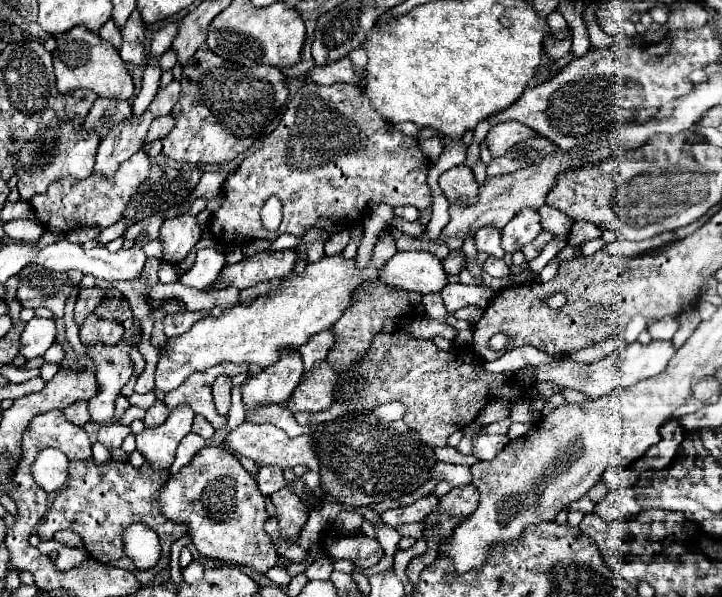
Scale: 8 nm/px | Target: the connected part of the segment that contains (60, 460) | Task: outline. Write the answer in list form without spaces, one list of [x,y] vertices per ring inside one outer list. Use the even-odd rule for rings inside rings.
[[[45,448],[33,462],[33,480],[45,492],[57,492],[67,482],[67,456],[57,448]]]

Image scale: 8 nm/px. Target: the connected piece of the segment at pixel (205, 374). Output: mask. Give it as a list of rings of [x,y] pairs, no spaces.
[[[223,362],[223,364],[211,366],[209,370],[191,374],[191,378],[187,378],[177,390],[173,390],[165,396],[165,404],[169,410],[175,410],[181,404],[189,404],[193,408],[193,412],[205,416],[215,430],[223,430],[227,424],[227,416],[221,416],[215,412],[211,384],[221,374],[233,374],[235,376],[235,374],[247,374],[247,370],[249,370],[249,364],[245,364],[245,362],[243,364]]]

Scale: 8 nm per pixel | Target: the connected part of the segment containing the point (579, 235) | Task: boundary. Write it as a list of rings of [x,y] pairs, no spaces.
[[[573,222],[573,228],[571,228],[571,234],[569,234],[569,244],[571,246],[583,246],[587,240],[593,240],[593,238],[599,238],[601,236],[601,230],[591,224],[591,222]]]

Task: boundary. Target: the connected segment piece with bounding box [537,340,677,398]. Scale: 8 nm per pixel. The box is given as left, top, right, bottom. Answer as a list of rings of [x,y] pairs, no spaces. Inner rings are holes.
[[[651,340],[651,344],[643,346],[639,342],[631,342],[625,352],[620,354],[614,351],[605,358],[585,364],[585,362],[575,362],[571,358],[559,358],[553,360],[551,364],[541,364],[537,366],[537,380],[539,382],[551,382],[557,386],[567,386],[573,390],[579,390],[591,398],[601,398],[615,390],[617,386],[633,386],[641,380],[647,380],[651,376],[657,376],[667,368],[667,362],[675,356],[673,340]]]

